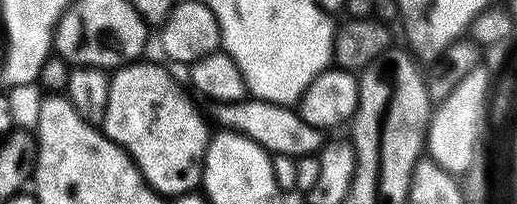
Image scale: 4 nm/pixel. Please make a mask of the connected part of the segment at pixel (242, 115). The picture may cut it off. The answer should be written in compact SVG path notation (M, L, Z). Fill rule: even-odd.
M246 97L236 103L219 103L214 106L215 117L220 126L227 131L237 131L261 144L273 155L314 154L322 146L323 131L313 128L301 119L300 114L292 106L282 105L276 101L260 97Z

